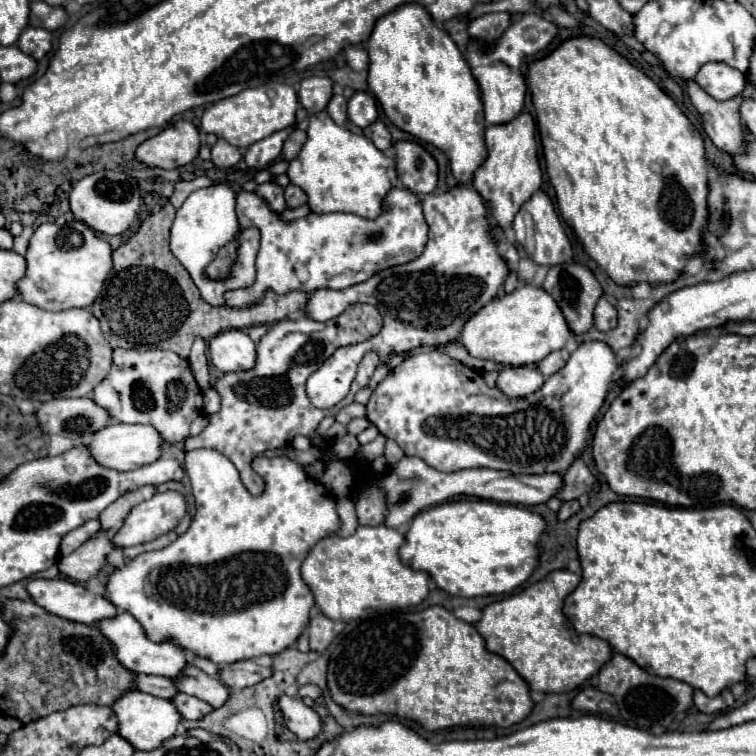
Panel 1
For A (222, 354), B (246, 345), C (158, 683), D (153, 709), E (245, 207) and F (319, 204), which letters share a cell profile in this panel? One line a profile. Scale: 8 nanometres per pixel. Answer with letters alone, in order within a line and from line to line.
A B
C
D
E
F

